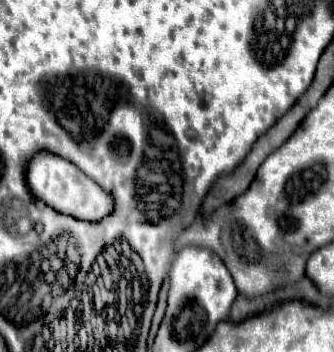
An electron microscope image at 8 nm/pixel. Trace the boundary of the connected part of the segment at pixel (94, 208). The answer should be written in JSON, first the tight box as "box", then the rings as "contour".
{"box":[26,150,112,220],"contour":[[[38,150],[30,158],[26,180],[32,194],[56,212],[74,216],[78,220],[100,220],[112,212],[112,198],[96,182],[92,182],[92,178],[88,178],[78,166],[66,162],[62,156],[50,154],[48,150]]]}

